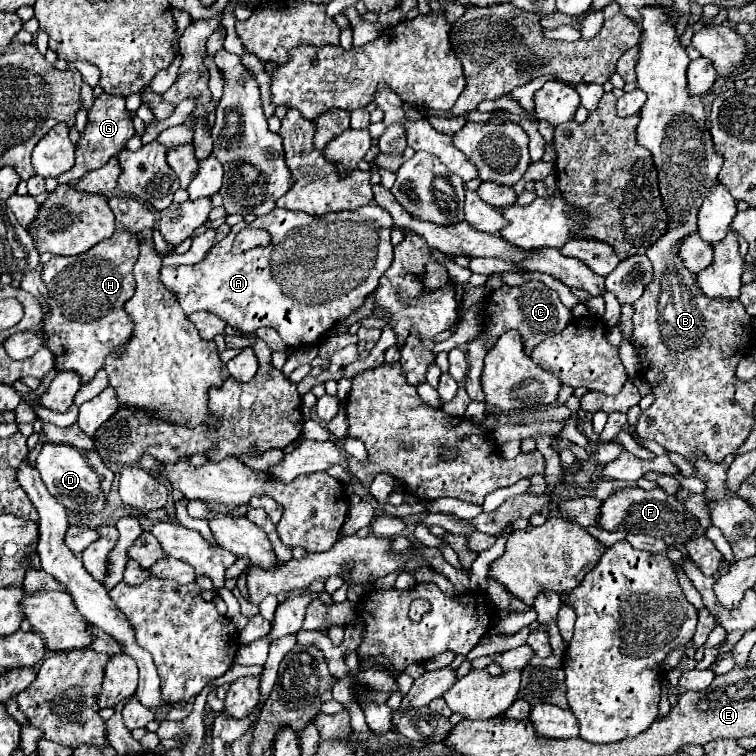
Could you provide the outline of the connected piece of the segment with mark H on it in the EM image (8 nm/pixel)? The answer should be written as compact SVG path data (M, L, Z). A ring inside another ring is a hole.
M116 230L114 236L96 244L80 256L52 256L42 266L42 282L50 292L50 318L44 322L48 348L56 356L56 370L74 370L82 382L94 378L104 358L118 350L132 334L132 322L124 312L126 300L134 294L132 266L138 258L138 240Z

